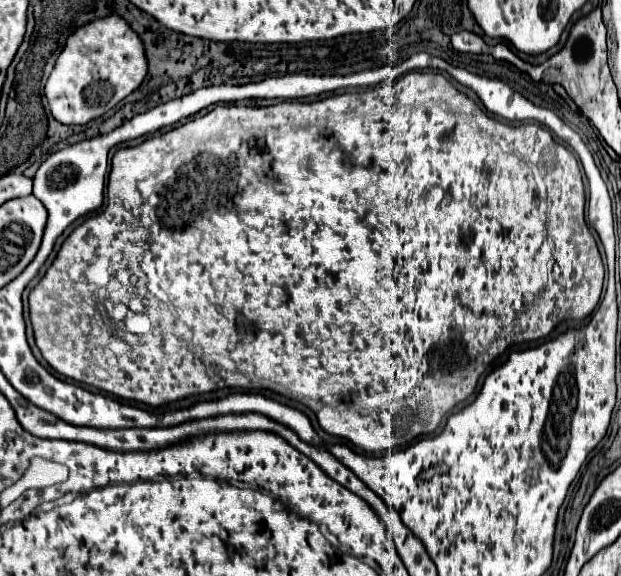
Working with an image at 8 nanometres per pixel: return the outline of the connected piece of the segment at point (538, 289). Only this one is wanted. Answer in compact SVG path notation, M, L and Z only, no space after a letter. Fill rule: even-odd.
M410 71L410 73L406 73L406 75L404 75L404 77L400 77L400 79L398 79L398 81L396 81L396 83L390 83L390 85L378 85L378 87L374 87L374 89L368 89L368 91L360 91L360 93L342 93L342 95L332 95L332 97L326 97L326 99L318 99L318 101L306 101L306 103L296 103L296 101L284 101L284 103L278 103L278 105L270 105L270 107L240 107L240 105L218 105L218 107L214 107L214 109L212 109L212 111L210 111L210 113L206 113L206 115L204 115L204 117L196 117L196 119L192 119L192 121L188 121L188 123L184 123L184 125L180 125L180 127L176 127L176 129L172 129L172 131L168 131L168 133L166 133L166 135L162 135L162 137L152 137L152 139L148 139L148 141L144 141L144 143L142 143L142 145L136 145L136 147L126 147L126 149L118 149L118 151L116 151L116 155L114 155L114 157L112 157L112 169L110 169L110 175L108 175L108 205L106 205L106 209L104 209L104 211L102 211L102 213L98 213L98 215L94 215L94 217L90 217L90 219L86 219L86 221L84 221L84 223L82 223L82 225L78 225L78 227L76 227L76 229L74 229L74 231L72 231L72 233L70 233L70 235L68 235L68 239L66 239L66 241L64 241L64 243L62 243L62 247L60 247L60 251L58 251L58 255L56 255L56 257L54 257L54 261L52 261L52 265L50 265L50 267L48 267L48 271L46 271L46 273L44 273L44 277L42 277L42 279L40 279L40 283L38 283L38 285L36 285L36 287L34 287L34 289L32 289L32 291L30 291L30 297L28 297L28 301L30 301L30 321L32 321L32 327L34 327L34 337L36 337L36 345L38 345L38 349L40 349L40 353L42 353L42 357L44 357L44 359L46 359L46 363L48 363L48 365L50 365L50 367L52 367L52 369L54 369L54 371L58 371L58 373L62 373L62 375L66 375L66 377L70 377L70 379L74 379L74 381L78 381L78 383L84 383L84 385L92 385L92 387L96 387L96 389L100 389L100 391L108 391L108 393L112 393L112 395L116 395L116 397L122 397L122 399L132 399L132 401L140 401L140 403L146 403L146 405L150 405L150 407L158 407L158 405L164 405L164 403L170 403L170 401L176 401L176 399L182 399L182 397L190 397L190 395L200 395L200 393L210 393L210 391L216 391L216 389L224 389L224 387L240 387L240 389L268 389L268 391L274 391L274 393L280 393L280 395L284 395L284 397L288 397L288 399L294 399L294 401L298 401L298 403L302 403L302 405L306 405L306 407L308 407L308 409L312 409L312 411L314 411L314 413L316 413L316 417L318 417L318 423L320 423L320 427L322 427L322 429L324 429L324 431L326 431L326 433L330 433L330 435L336 435L336 437L344 437L344 439L348 439L348 441L352 441L352 443L354 443L354 445L356 445L356 447L360 447L360 449L362 449L362 451L366 451L366 453L376 453L376 451L390 451L390 449L398 449L398 447L404 447L404 445L408 445L408 443L410 443L410 441L412 441L412 439L416 439L416 437L420 437L420 435L426 435L426 433L432 433L432 431L434 431L434 429L436 429L436 427L438 427L438 425L440 425L440 421L442 421L442 417L444 417L444 415L446 415L446 413L448 413L448 411L450 411L450 409L452 409L452 407L454 407L454 405L458 405L458 403L460 403L460 401L464 401L464 399L466 399L466 397L468 397L468 395L472 395L472 393L474 393L474 389L476 389L476 385L478 385L478 379L480 379L480 375L482 375L482 373L484 373L484 371L486 371L486 367L488 367L488 365L490 365L490 363L492 363L492 361L494 361L494 359L496 359L496 357L500 357L500 355L502 355L502 353L504 353L504 351L506 351L506 349L508 349L508 347L510 347L510 345L514 345L514 343L522 343L522 341L536 341L536 339L544 339L544 337L548 337L548 335L550 335L550 333L552 333L552 331L554 331L554 327L556 327L556 325L558 325L558 323L560 323L560 321L566 321L566 319L584 319L584 317L586 317L586 315L590 315L590 313L592 313L592 309L594 309L594 307L596 307L596 305L598 305L598 301L600 301L600 293L602 293L602 279L604 279L604 276L605 276L605 269L604 269L604 265L602 265L602 259L600 259L600 251L598 251L598 247L596 247L596 239L594 239L594 237L592 237L592 233L590 233L590 229L588 229L588 225L586 225L586 219L584 219L584 205L586 205L586 193L584 193L584 183L582 183L582 173L581 173L581 169L580 169L580 167L578 167L578 159L577 159L577 158L576 158L576 157L574 157L574 153L572 153L572 151L570 151L570 149L566 149L566 147L564 147L564 145L560 145L560 143L556 143L556 141L554 141L554 139L552 139L552 135L550 135L550 131L548 131L548 129L544 129L544 127L540 127L540 125L534 125L534 123L524 123L524 125L518 125L518 127L512 127L512 125L506 125L506 123L500 123L500 121L496 121L496 119L492 119L492 117L488 117L488 115L486 115L486 113L484 113L484 111L482 111L482 109L480 109L480 107L478 107L478 105L476 105L476 103L474 103L474 101L472 101L472 99L470 99L470 97L466 97L466 95L464 95L464 93L460 93L460 91L458 91L458 89L456 89L456 87L454 87L454 85L452 85L452 83L450 83L450 81L448 81L448 79L446 79L446 77L444 77L444 75L442 75L442 73L436 73L436 71ZM118 251L120 251L120 253L123 253L123 259L122 259L122 261L121 261L121 262L119 262L119 263L116 263L116 262L114 262L114 261L112 261L112 255L114 255L114 253L118 253ZM86 265L90 265L90 267L88 267L88 269L86 269L86 275L88 275L88 279L90 279L90 281L94 281L94 283L98 283L98 285L106 285L106 287L104 287L104 291L106 291L106 295L104 295L104 297L106 297L106 299L100 299L100 295L98 295L98 293L100 293L100 289L96 289L96 291L94 291L94 289L90 289L90 295L86 295L86 293L82 293L82 285L80 285L80 283L82 283L82 281L84 281L84 277L82 277L82 269L84 269L84 267L86 267ZM131 276L137 276L137 277L138 277L138 278L139 278L139 279L142 279L142 289L138 289L138 293L140 293L140 291L142 291L142 300L141 300L141 299L140 299L140 298L139 298L139 297L138 297L138 296L137 296L137 295L136 295L136 292L137 292L137 287L136 287L136 286L134 286L134 285L133 285L133 284L132 284L132 282L131 282L131 281L132 281L132 280L131 280L131 279L132 279L132 277L131 277ZM128 311L132 311L132 313L144 313L144 312L146 312L146 315L148 315L148 314L147 314L147 313L155 313L155 315L153 315L153 314L151 314L151 315L150 315L150 316L149 316L149 315L148 315L148 319L150 319L150 331L148 331L148 333L144 333L144 335L136 335L136 334L135 334L135 333L130 333L130 331L128 331L128 329L126 329L126 325L124 325L124 317L126 317L126 315L128 315ZM176 319L178 319L178 321L182 321L182 323L184 323L184 327L182 327L182 329L178 329L178 333L176 333ZM184 329L188 329L188 331L190 331L190 333L192 333L192 337L190 337L190 339L186 339L186 337L184 337Z

